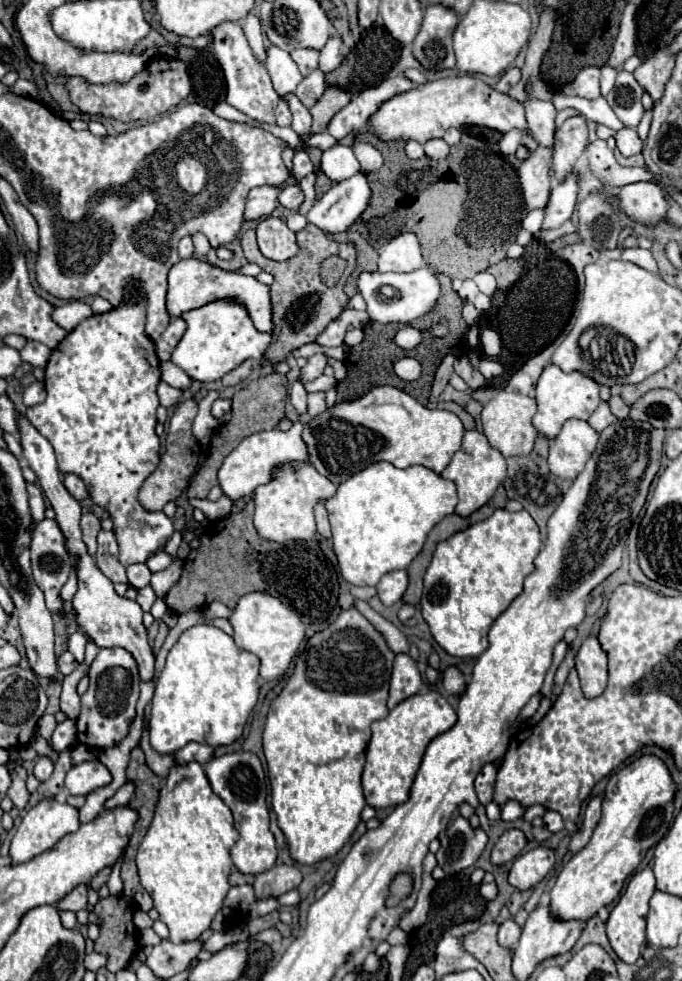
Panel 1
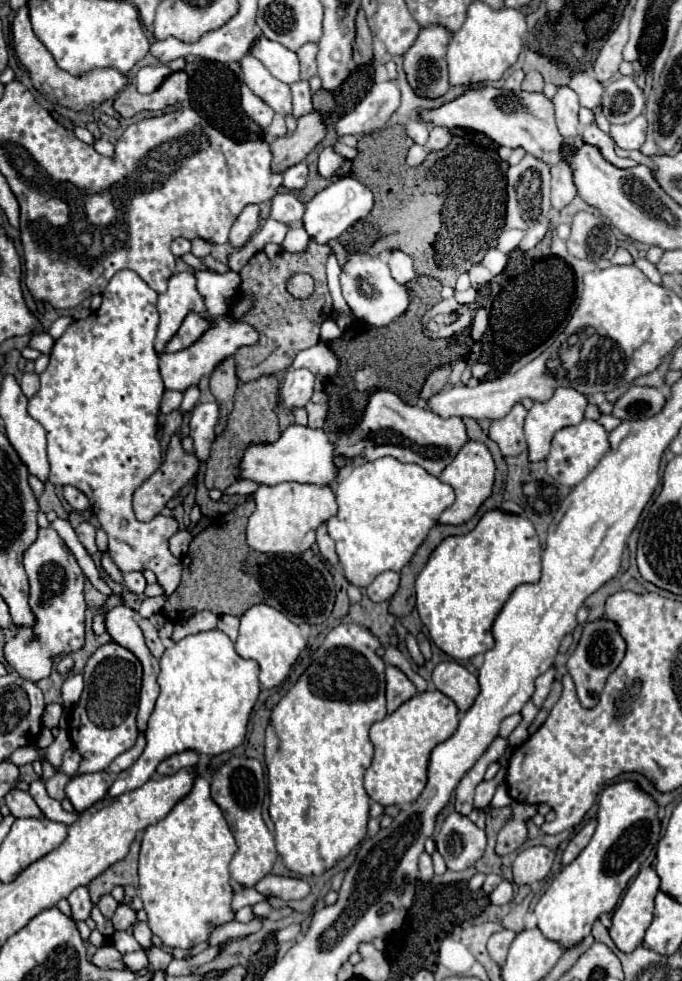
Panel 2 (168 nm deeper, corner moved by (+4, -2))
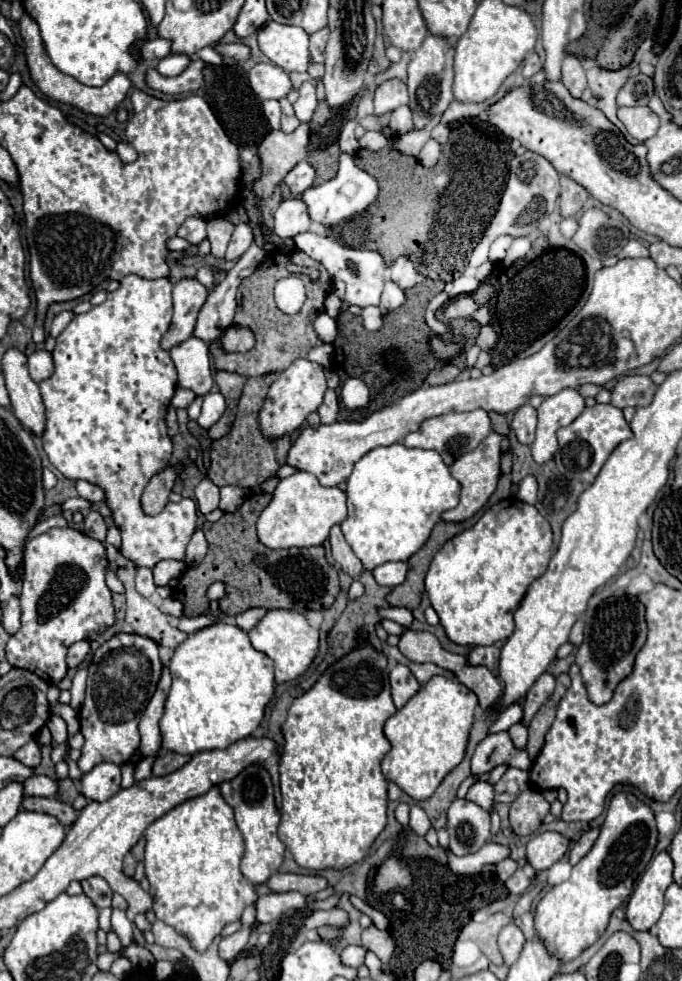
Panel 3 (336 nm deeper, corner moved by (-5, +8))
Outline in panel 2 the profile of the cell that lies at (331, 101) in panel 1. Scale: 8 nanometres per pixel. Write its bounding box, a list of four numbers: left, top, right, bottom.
[271,109,325,171]

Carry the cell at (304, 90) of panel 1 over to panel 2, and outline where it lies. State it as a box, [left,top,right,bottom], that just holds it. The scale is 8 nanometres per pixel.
[291,81,313,119]

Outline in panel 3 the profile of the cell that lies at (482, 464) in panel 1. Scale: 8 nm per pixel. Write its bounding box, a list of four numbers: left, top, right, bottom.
[442,433,502,523]

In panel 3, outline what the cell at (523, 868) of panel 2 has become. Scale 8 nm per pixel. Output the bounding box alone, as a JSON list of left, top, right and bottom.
[526,831,570,871]

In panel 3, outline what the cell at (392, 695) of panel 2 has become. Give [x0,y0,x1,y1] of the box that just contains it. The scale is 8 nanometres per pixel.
[390,665,420,709]

